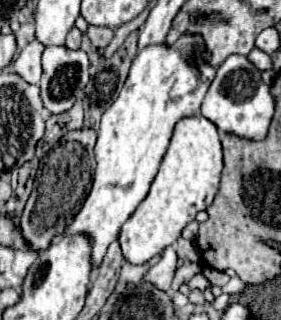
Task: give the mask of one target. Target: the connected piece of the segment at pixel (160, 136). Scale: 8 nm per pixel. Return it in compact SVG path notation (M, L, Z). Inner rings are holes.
M184 33L174 45L160 43L140 49L118 99L104 111L94 149L96 171L92 191L66 231L72 235L90 233L94 241L94 265L102 261L108 241L116 241L120 227L148 195L150 183L168 149L174 125L182 117L200 113L202 99L216 75L216 67L206 61L204 51L204 39L196 33Z

